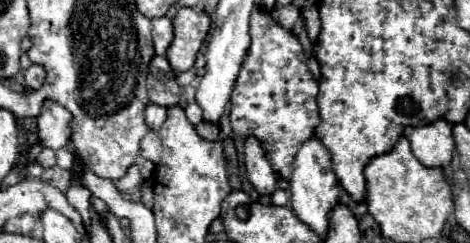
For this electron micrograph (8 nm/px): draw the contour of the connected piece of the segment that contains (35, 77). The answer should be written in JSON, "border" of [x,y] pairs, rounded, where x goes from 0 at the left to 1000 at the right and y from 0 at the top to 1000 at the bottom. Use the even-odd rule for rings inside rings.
{"border":[[[70,263],[62,288],[49,296],[49,313],[53,313],[53,354],[62,354],[66,370],[83,370],[96,329],[96,288],[91,288],[91,272]]]}

